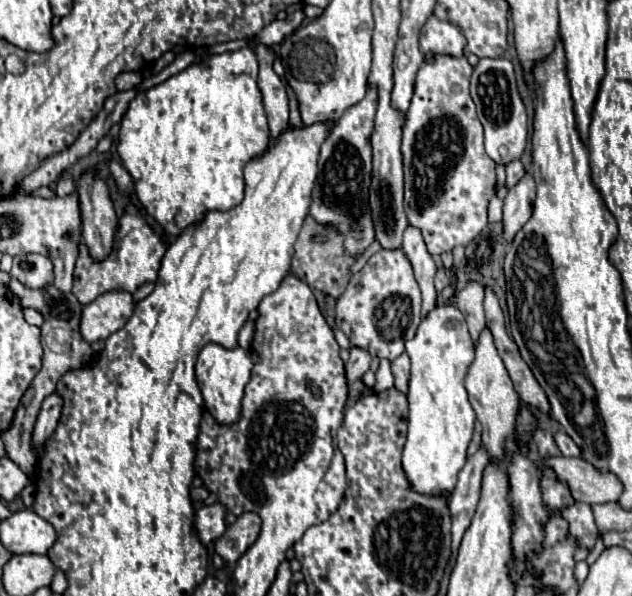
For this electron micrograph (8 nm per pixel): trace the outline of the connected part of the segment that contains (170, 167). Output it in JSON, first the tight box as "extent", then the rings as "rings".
{"extent":[118,47,270,237],"rings":[[[250,47],[212,53],[208,59],[192,63],[170,79],[140,91],[122,117],[118,155],[134,179],[138,201],[170,237],[180,235],[188,225],[200,221],[206,211],[228,211],[242,201],[244,165],[270,143],[270,129],[256,77],[258,61]]]}

